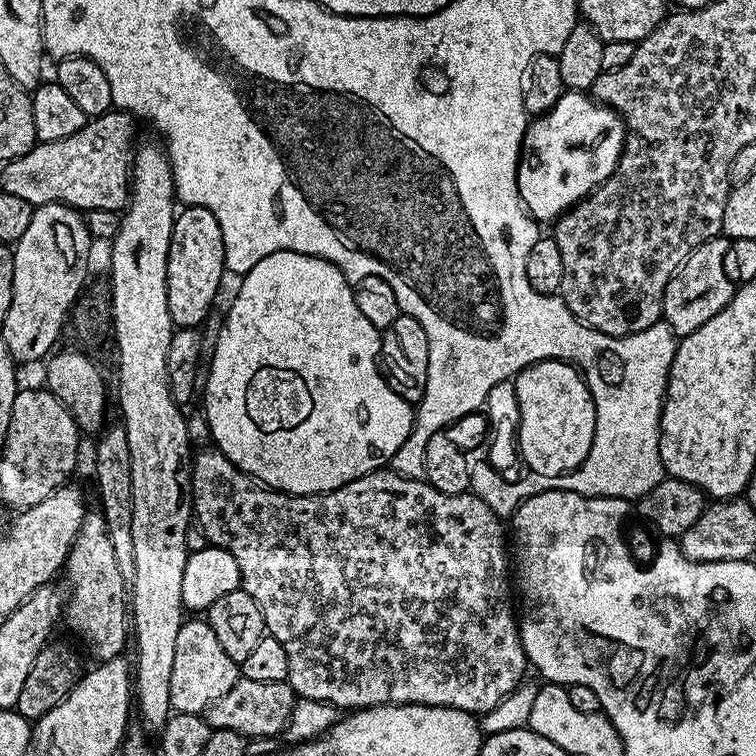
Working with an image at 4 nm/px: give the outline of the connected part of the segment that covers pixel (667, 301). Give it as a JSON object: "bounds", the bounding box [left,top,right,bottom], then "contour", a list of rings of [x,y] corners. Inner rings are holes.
{"bounds":[662,235,734,338],"contour":[[[723,235],[715,236],[702,246],[695,248],[684,263],[672,273],[670,282],[664,291],[664,314],[662,319],[677,337],[683,338],[694,334],[698,326],[710,322],[718,310],[722,310],[730,302],[734,291],[734,284],[726,276],[723,262],[729,241]]]}

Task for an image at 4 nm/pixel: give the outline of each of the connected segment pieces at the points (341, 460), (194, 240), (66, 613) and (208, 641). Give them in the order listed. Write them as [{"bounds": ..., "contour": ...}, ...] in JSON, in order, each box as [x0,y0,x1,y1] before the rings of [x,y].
[{"bounds":[202,252,413,496],"contour":[[[275,252],[244,276],[242,290],[230,310],[225,314],[225,324],[218,337],[218,346],[210,365],[209,382],[202,393],[204,416],[212,431],[211,443],[220,449],[234,466],[238,466],[253,480],[292,496],[314,496],[322,492],[333,492],[344,484],[354,482],[371,472],[379,472],[398,454],[402,442],[412,432],[413,405],[407,404],[384,380],[379,366],[381,329],[369,322],[362,310],[358,310],[353,285],[328,260],[307,256],[297,252]]]},{"bounds":[166,204,224,328],"contour":[[[197,204],[181,207],[170,234],[170,254],[166,262],[166,302],[176,328],[201,327],[218,293],[224,270],[222,226],[218,226],[218,218]]]},{"bounds":[62,510,130,661],"contour":[[[99,510],[85,511],[84,521],[76,535],[76,541],[68,552],[66,573],[72,583],[72,593],[67,593],[66,603],[62,608],[62,620],[68,628],[88,647],[93,661],[114,660],[121,655],[124,648],[124,635],[129,635],[130,624],[126,619],[126,581],[122,570],[118,570],[118,561],[114,559],[114,546],[110,546],[110,534],[106,530],[104,514]]]},{"bounds":[170,618,238,714],"contour":[[[188,618],[178,630],[178,643],[174,649],[174,667],[170,673],[170,702],[172,712],[186,714],[203,714],[208,707],[226,690],[234,686],[238,679],[238,665],[232,661],[230,654],[222,650],[218,638],[214,638],[214,630],[207,619]]]}]

